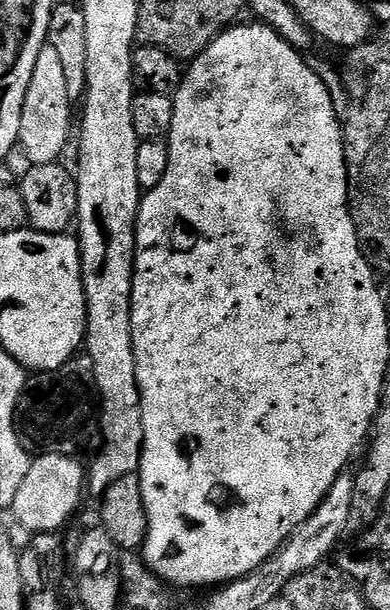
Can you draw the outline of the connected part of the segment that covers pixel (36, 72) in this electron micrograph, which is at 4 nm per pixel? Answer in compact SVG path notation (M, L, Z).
M44 45L41 55L37 55L37 64L33 67L33 79L29 79L29 91L25 91L25 103L21 111L21 131L19 132L18 148L28 157L32 166L39 164L53 164L60 160L67 140L73 137L73 121L71 125L71 109L73 103L69 99L69 90L65 83L63 65L59 60L56 49L51 45Z

